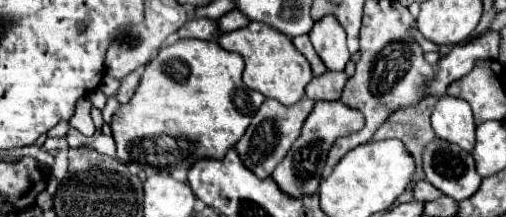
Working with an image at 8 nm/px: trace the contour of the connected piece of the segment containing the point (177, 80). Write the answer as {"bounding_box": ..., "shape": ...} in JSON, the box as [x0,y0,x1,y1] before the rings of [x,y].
{"bounding_box":[112,40,264,174],"shape":[[[178,40],[176,44],[172,46],[164,46],[158,56],[146,66],[142,78],[140,78],[140,86],[136,88],[134,96],[130,98],[128,104],[122,104],[116,112],[114,112],[114,118],[112,118],[112,134],[114,134],[114,140],[116,140],[116,148],[118,148],[118,160],[124,162],[124,164],[138,164],[146,174],[152,174],[152,172],[162,172],[162,170],[170,170],[170,168],[184,168],[188,170],[190,166],[194,166],[198,160],[202,158],[222,158],[240,138],[242,134],[246,132],[246,128],[250,126],[252,122],[252,116],[256,114],[256,110],[262,106],[264,102],[264,96],[260,92],[254,92],[254,90],[246,90],[244,82],[242,82],[242,70],[244,70],[244,60],[240,54],[234,54],[234,52],[226,52],[222,50],[222,46],[218,46],[216,40]]]}

